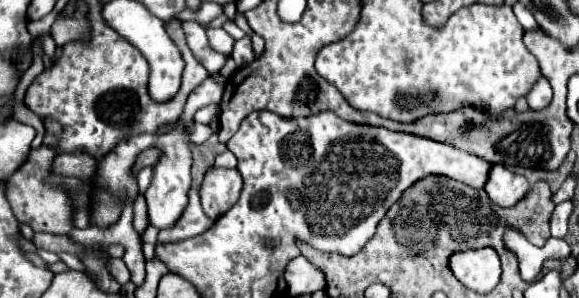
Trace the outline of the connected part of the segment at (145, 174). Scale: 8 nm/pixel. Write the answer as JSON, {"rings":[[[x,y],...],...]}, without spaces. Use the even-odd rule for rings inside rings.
{"rings":[[[154,166],[145,167],[137,175],[138,188],[140,190],[139,193],[141,194],[144,194],[150,186],[152,180],[152,167]]]}

